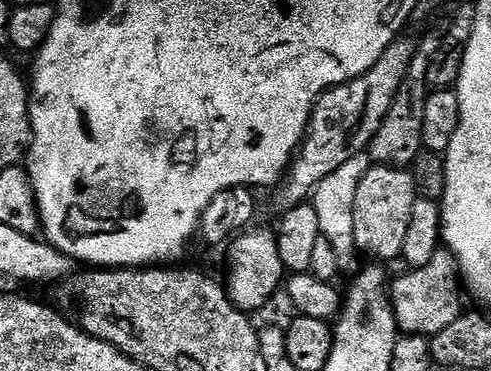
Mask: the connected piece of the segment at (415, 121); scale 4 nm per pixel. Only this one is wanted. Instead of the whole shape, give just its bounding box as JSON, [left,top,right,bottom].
[368,32,441,169]

